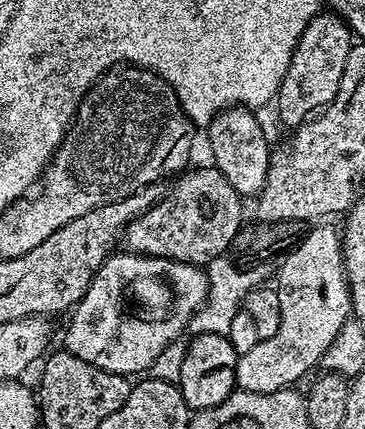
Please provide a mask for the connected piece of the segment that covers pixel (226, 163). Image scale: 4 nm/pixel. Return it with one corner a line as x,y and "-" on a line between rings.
229,107
213,117
206,127
211,163
230,181
231,187
242,198
257,197
265,186
272,151
259,120
253,114
255,113
247,107

